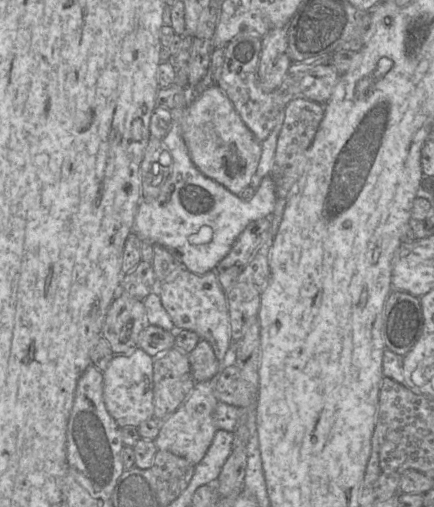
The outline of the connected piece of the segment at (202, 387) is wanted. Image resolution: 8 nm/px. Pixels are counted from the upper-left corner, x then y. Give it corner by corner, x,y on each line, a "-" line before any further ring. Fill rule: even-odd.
217,375
211,380
196,382
188,398
171,416
160,423
158,436
154,440
158,450
181,456
194,466
202,460
217,431
214,424
214,411
218,403
214,395
216,382

